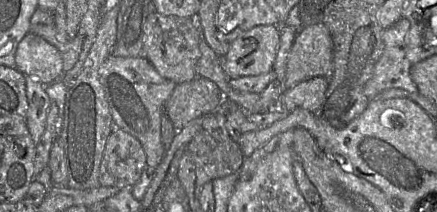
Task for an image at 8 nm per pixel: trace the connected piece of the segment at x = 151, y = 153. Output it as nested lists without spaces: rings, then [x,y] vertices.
[[[109,55],[99,68],[99,76],[115,128],[138,139],[145,151],[147,166],[156,169],[166,152],[161,140],[161,117],[177,84],[162,77],[143,56],[127,58]]]

